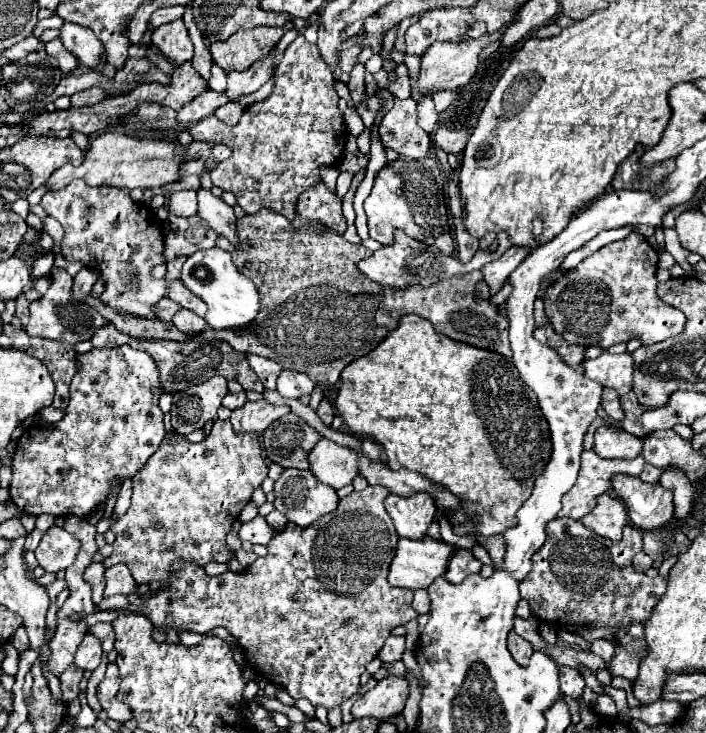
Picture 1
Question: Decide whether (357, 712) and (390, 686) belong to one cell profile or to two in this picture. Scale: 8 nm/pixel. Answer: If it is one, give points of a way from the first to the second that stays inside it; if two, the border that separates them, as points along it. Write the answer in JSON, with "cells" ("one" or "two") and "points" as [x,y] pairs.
{"cells":"one","points":[[375,703]]}

